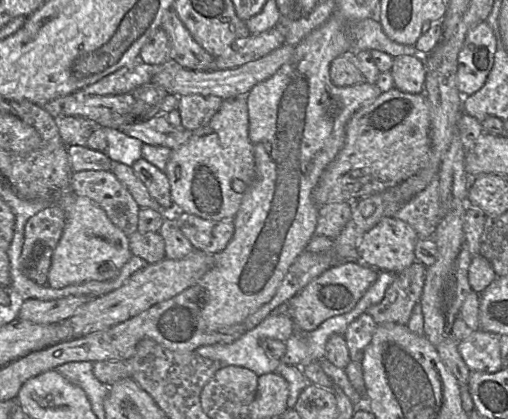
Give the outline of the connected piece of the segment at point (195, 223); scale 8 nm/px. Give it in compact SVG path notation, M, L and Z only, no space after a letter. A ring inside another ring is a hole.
M175 211L175 217L194 250L215 254L223 251L234 235L233 219L209 221L183 211Z

